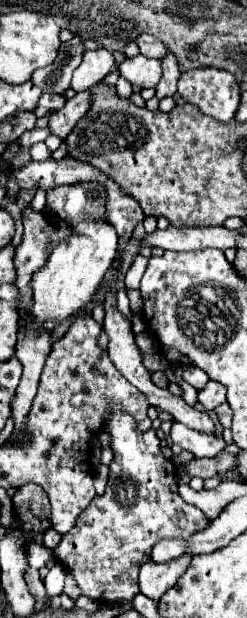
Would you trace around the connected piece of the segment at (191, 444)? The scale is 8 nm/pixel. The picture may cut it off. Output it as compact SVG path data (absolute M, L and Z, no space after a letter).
M182 423L172 425L170 439L172 439L172 443L190 451L194 457L208 457L210 459L210 457L216 457L226 447L226 441L222 439L222 435L198 433Z

